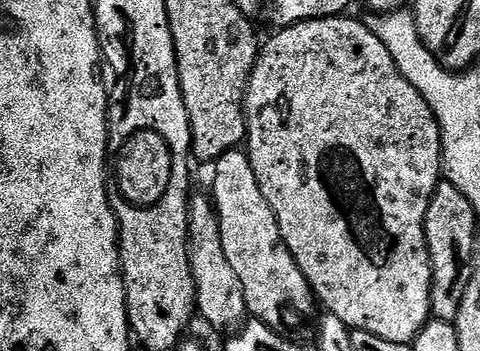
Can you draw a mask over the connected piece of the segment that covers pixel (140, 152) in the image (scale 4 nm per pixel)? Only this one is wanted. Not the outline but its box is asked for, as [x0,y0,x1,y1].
[108,131,172,215]

